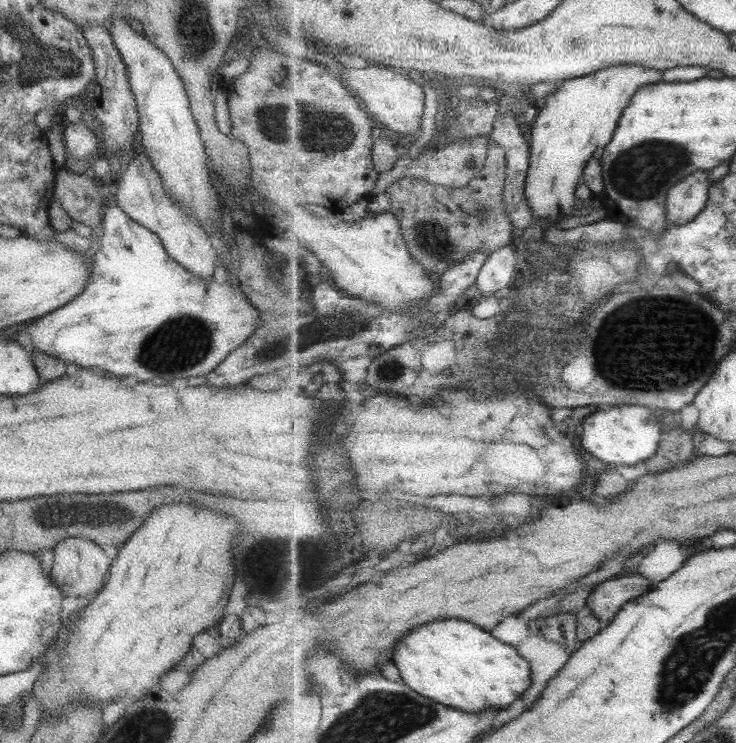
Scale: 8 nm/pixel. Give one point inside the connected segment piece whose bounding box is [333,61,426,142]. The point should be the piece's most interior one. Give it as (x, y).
(391, 97)

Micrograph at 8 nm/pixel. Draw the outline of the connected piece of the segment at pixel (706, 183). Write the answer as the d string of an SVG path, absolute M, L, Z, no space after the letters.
M709 170L696 171L690 178L677 184L669 194L669 224L682 226L702 215L708 208L714 186Z

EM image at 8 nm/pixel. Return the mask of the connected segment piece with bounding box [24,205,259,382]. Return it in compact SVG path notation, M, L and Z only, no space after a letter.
M118 205L114 207L106 206L102 214L103 224L97 231L100 234L98 240L98 249L94 251L91 258L92 266L90 268L89 281L80 296L75 296L72 302L68 302L66 306L57 308L54 312L40 317L38 321L34 321L32 326L24 329L32 341L32 345L38 350L43 350L56 358L66 360L66 362L75 362L78 366L84 368L102 368L114 376L136 376L140 382L146 380L154 380L154 378L162 378L166 381L172 381L175 378L190 378L190 376L205 376L206 373L212 372L215 368L228 356L234 348L242 346L250 337L257 334L259 324L259 310L249 301L246 293L239 285L233 285L228 278L224 283L218 283L214 277L209 279L200 279L199 276L192 275L186 268L179 265L176 260L172 260L171 256L166 252L162 241L149 228L138 224L130 216L123 212Z

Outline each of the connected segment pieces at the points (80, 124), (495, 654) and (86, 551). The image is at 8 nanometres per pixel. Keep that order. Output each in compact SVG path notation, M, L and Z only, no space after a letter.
M85 121L70 122L63 133L63 141L66 141L66 150L68 150L66 158L88 160L100 143L91 126Z
M444 620L424 624L422 628L410 632L410 636L406 636L406 640L402 640L396 650L396 664L410 688L439 704L474 714L488 711L490 708L506 710L510 704L522 697L526 686L530 688L533 682L533 665L513 644L498 640L496 636L468 620Z
M68 537L60 541L53 548L53 556L53 568L50 573L52 582L58 584L58 588L62 589L66 597L68 595L78 595L82 598L96 596L104 588L113 563L113 560L106 557L102 546L86 537Z

